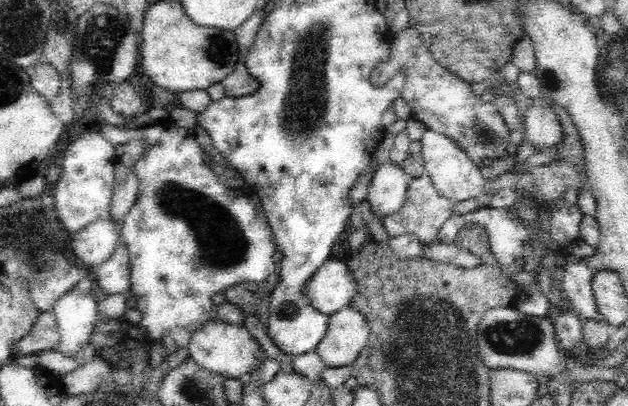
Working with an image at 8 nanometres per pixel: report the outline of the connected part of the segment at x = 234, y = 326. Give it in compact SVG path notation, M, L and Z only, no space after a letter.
M213 319L206 322L191 335L187 348L189 349L189 357L193 358L198 366L206 368L210 372L221 374L227 379L241 378L247 372L253 372L268 359L259 343L239 320L228 323Z

